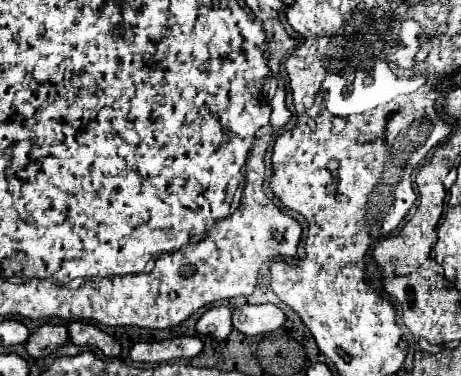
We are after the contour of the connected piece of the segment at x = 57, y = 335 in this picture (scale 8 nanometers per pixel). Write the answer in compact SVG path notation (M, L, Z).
M44 324L42 328L38 328L36 332L30 334L30 340L26 342L28 354L34 358L44 358L50 352L54 352L56 348L64 346L68 342L68 328L58 324Z

